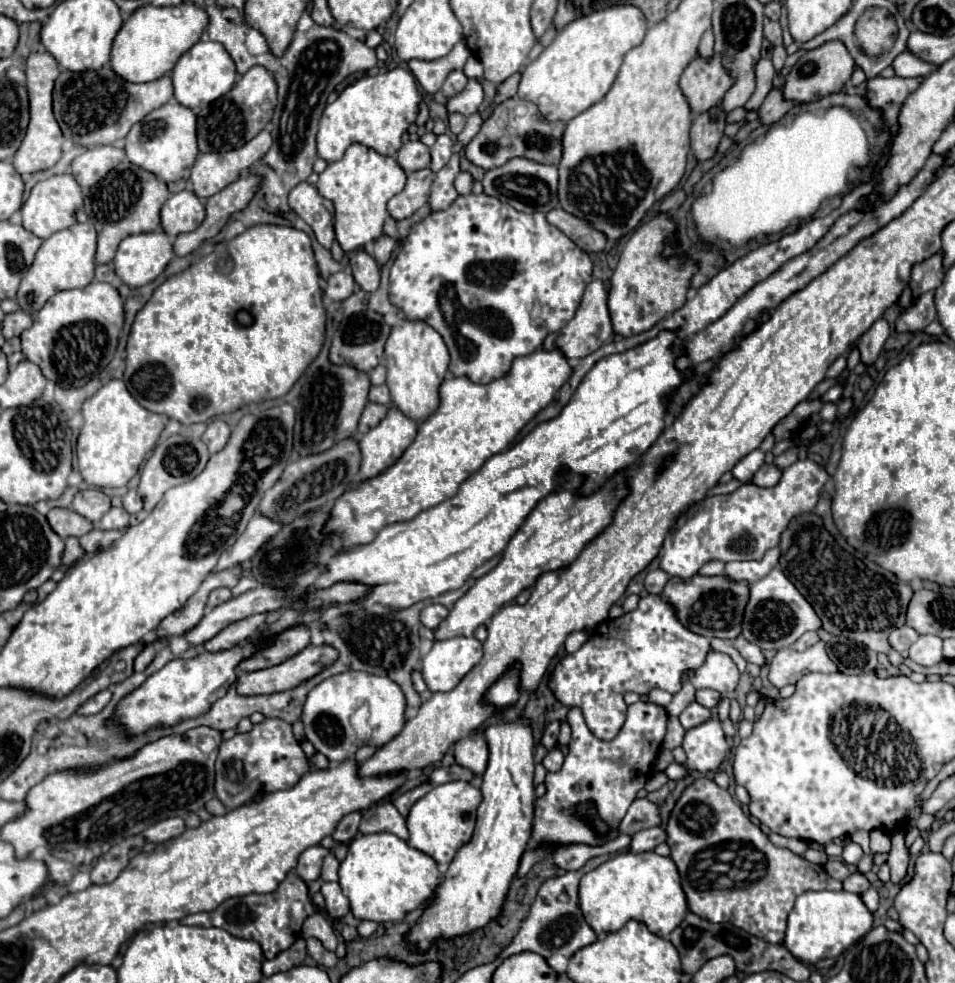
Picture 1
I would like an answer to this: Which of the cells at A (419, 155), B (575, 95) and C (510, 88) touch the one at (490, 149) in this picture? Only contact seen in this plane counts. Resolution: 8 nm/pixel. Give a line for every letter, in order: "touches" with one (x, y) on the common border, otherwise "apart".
A: apart
B: touches (539, 110)
C: touches (497, 106)

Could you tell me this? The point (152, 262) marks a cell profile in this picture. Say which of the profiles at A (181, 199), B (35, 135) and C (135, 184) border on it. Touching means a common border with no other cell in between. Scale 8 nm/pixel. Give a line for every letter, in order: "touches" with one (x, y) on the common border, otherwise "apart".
A: touches (166, 233)
B: apart
C: touches (133, 234)

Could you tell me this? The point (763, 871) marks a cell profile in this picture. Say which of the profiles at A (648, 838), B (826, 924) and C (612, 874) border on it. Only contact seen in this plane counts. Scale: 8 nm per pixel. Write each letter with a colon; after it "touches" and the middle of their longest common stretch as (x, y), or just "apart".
A: touches (665, 835)
B: touches (794, 903)
C: touches (680, 882)

